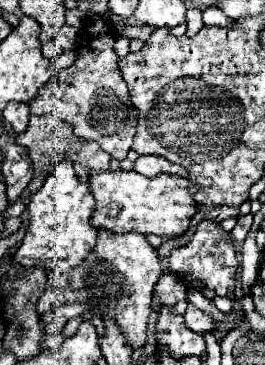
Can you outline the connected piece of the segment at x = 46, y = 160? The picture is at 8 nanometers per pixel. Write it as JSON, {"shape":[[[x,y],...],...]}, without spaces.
{"shape":[[[55,114],[31,116],[25,134],[17,136],[17,144],[25,146],[29,150],[29,158],[31,158],[31,164],[33,164],[33,180],[25,188],[31,194],[35,194],[43,186],[43,182],[47,178],[45,174],[51,172],[51,168],[59,162],[59,158],[69,158],[73,162],[77,178],[81,182],[87,182],[89,170],[107,170],[109,168],[109,160],[111,160],[111,156],[107,152],[103,152],[97,144],[75,138],[71,124],[65,122],[65,120],[61,120],[61,118],[57,118]]]}

